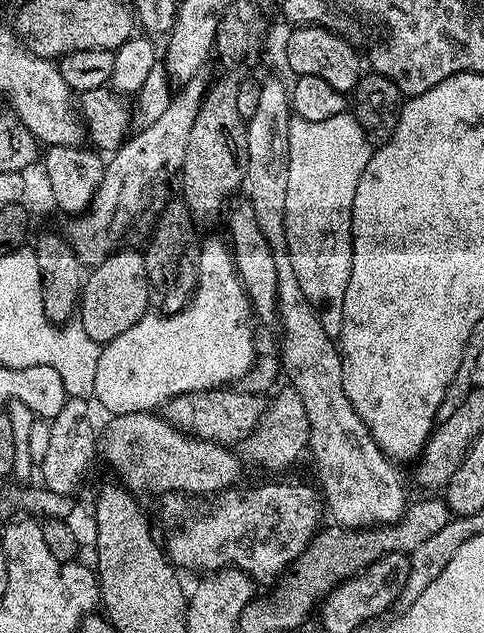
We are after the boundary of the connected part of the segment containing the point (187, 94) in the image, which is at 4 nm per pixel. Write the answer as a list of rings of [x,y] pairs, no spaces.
[[[199,71],[185,82],[176,94],[170,99],[167,110],[151,126],[140,129],[136,134],[130,135],[125,143],[108,157],[103,182],[99,182],[99,190],[95,190],[95,198],[89,203],[89,207],[84,212],[74,215],[69,224],[67,239],[69,245],[75,250],[75,254],[80,258],[82,265],[96,266],[104,262],[112,252],[122,243],[125,231],[133,224],[133,219],[141,212],[141,207],[145,204],[145,199],[149,196],[149,187],[156,180],[161,180],[164,176],[169,176],[180,169],[181,163],[185,161],[187,154],[187,142],[191,138],[191,126],[195,126],[195,114],[199,114],[201,100],[205,96],[205,90],[209,87],[210,77],[205,77],[204,71]]]

